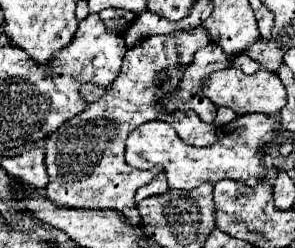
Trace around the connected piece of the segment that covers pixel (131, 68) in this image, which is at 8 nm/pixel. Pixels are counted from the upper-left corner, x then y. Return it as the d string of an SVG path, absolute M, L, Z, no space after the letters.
M196 26L194 30L176 30L164 36L148 36L138 46L130 48L124 56L120 76L106 88L106 94L100 100L88 104L80 116L74 116L46 138L46 168L50 176L46 186L48 200L54 200L56 204L68 204L68 208L108 208L124 216L130 226L140 224L140 214L134 204L136 190L146 186L162 170L136 170L128 166L124 160L126 138L148 120L168 120L188 146L204 147L216 140L216 128L212 124L204 124L196 112L168 112L162 106L162 98L172 94L170 86L154 86L154 76L160 72L168 74L172 70L184 74L186 66L192 64L194 54L208 44L208 32L202 26Z

